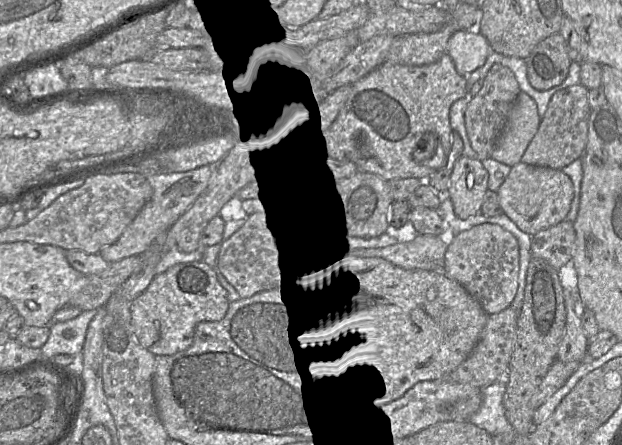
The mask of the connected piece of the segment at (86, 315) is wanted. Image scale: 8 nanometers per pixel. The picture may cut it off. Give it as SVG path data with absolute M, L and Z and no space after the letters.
M83 311L74 319L52 324L49 338L41 348L42 357L52 358L59 354L81 356L89 323L97 312Z

